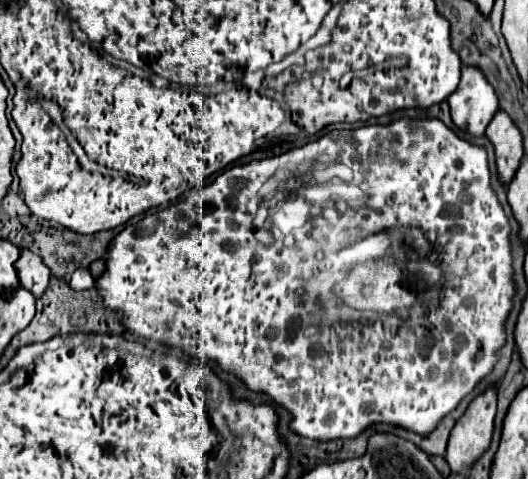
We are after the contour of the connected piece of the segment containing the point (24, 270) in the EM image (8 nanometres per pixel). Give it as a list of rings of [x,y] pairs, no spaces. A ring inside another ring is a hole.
[[[21,251],[17,265],[17,275],[21,285],[35,297],[41,299],[45,295],[45,289],[49,289],[49,269],[43,265],[41,257],[33,255],[31,251]]]

